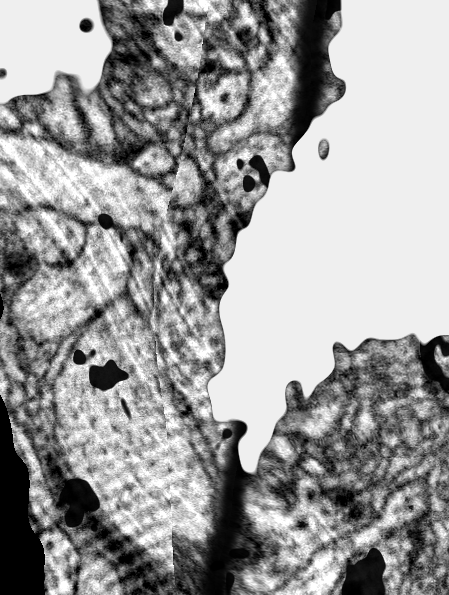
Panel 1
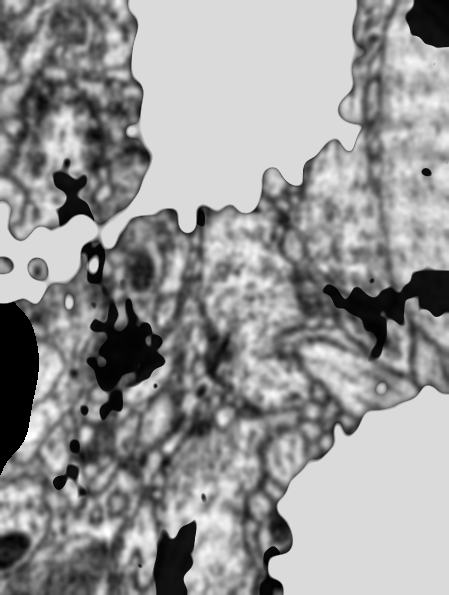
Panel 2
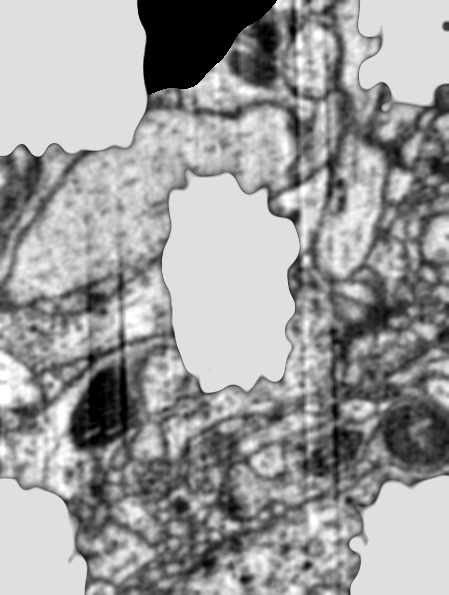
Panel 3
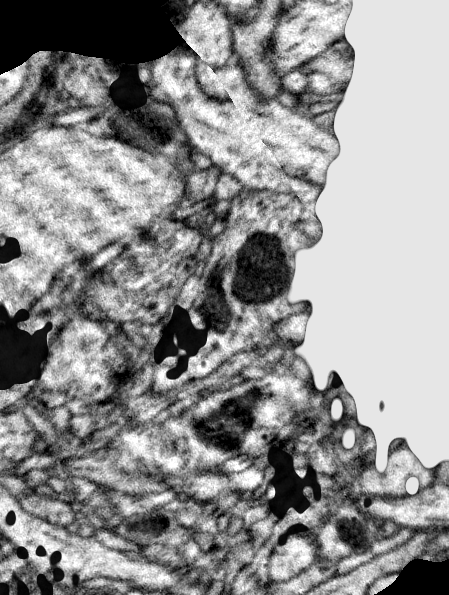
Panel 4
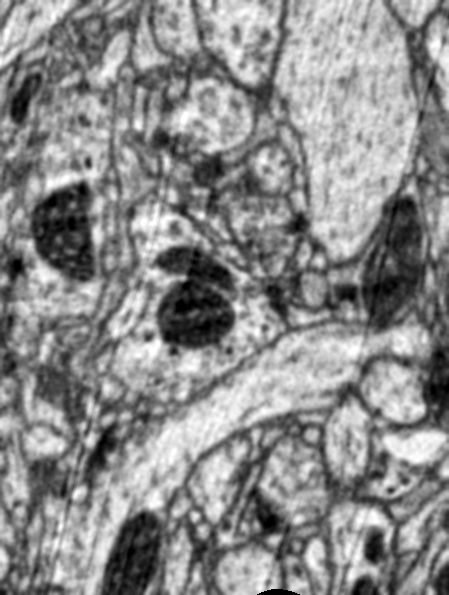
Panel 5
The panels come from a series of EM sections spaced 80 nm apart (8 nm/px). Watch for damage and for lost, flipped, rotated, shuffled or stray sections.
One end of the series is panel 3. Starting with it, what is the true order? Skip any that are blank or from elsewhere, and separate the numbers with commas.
3, 2, 1, 4, 5

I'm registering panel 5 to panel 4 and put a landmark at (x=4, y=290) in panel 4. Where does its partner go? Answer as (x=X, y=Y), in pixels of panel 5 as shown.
(x=306, y=72)

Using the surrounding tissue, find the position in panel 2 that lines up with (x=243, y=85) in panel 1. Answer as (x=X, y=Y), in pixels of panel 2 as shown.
(x=280, y=478)

